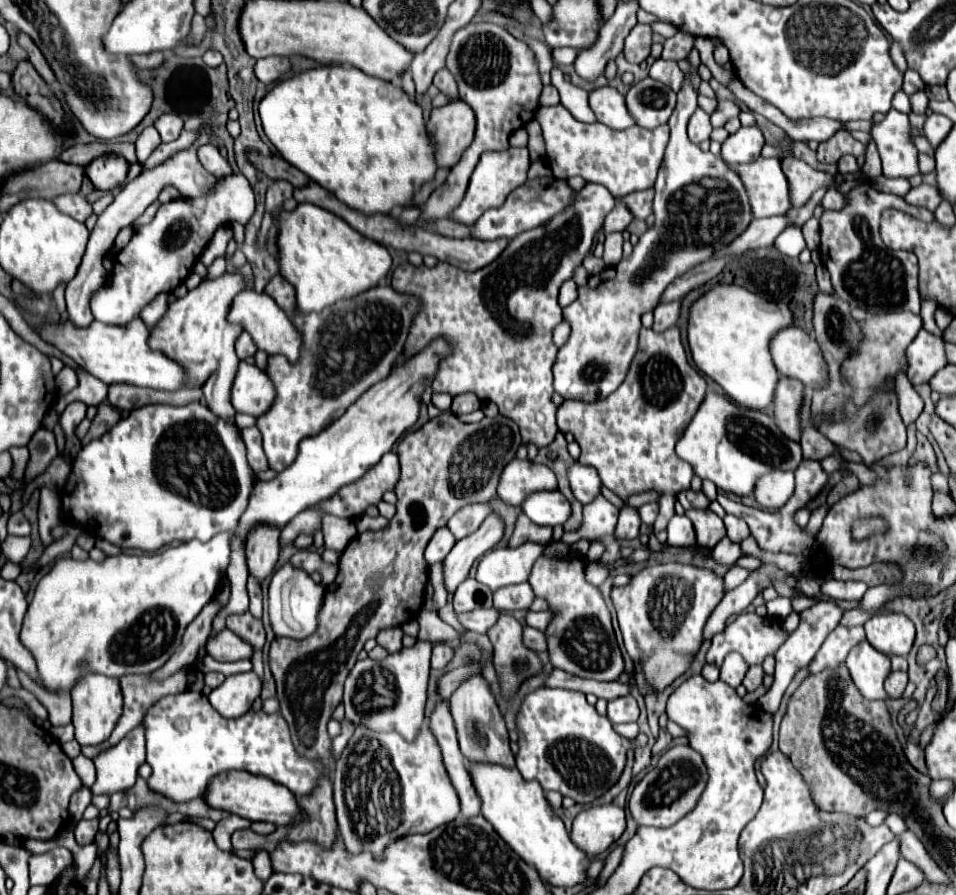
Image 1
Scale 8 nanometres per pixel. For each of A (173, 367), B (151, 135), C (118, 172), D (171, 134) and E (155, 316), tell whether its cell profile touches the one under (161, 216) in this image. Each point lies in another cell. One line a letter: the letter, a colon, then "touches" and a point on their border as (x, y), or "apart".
A: touches (116, 325)
B: apart
C: apart
D: apart
E: touches (152, 301)

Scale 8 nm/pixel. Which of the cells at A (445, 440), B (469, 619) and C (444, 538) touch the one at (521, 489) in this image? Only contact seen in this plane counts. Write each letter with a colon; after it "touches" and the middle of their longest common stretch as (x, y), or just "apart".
A: touches (501, 474)
B: apart
C: apart

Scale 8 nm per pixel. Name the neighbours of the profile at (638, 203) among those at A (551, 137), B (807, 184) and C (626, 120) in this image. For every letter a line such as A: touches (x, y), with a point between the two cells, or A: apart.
A: touches (635, 191)
B: apart
C: apart

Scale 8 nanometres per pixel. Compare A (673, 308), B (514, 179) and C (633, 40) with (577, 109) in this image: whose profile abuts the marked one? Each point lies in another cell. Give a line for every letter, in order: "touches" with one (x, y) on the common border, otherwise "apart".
A: apart
B: apart
C: apart

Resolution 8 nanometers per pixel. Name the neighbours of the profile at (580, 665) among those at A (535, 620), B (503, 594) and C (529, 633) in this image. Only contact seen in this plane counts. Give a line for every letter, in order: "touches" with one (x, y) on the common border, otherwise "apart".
A: touches (549, 620)
B: touches (531, 587)
C: touches (545, 640)

